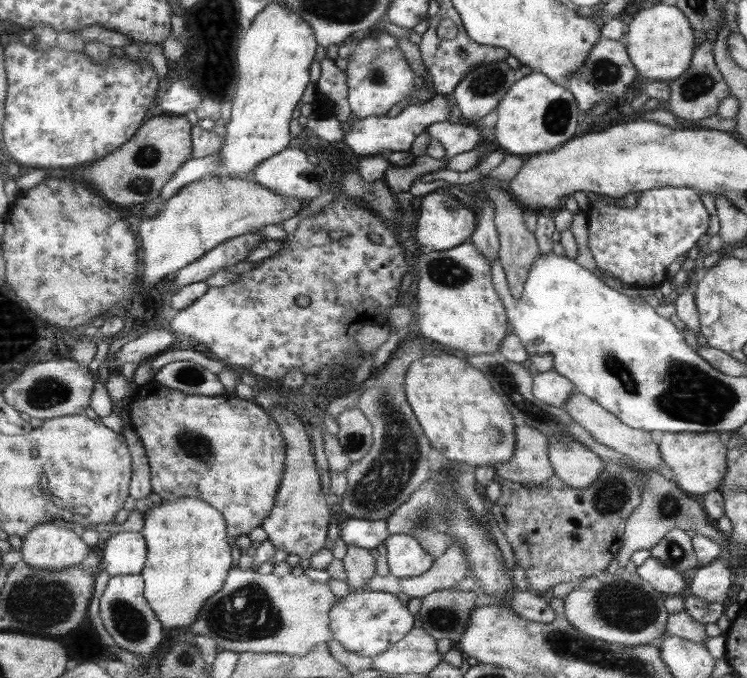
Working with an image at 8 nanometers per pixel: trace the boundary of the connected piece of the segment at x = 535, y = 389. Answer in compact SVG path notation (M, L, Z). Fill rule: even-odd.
M554 370L533 376L532 394L539 401L553 407L564 407L576 388L570 380Z

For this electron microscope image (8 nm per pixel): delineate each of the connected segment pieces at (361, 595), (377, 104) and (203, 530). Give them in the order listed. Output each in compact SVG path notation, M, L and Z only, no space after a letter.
M349 590L346 597L337 597L329 612L332 639L338 640L348 652L374 659L386 653L417 625L417 616L398 600L397 595L377 590Z
M376 28L353 46L347 65L347 101L359 119L386 115L388 110L412 96L414 73L397 40L385 30Z
M183 496L176 500L164 500L160 505L150 505L141 533L147 544L147 559L141 570L145 580L145 599L164 628L170 630L190 626L201 613L206 601L224 586L232 568L232 546L224 517L207 502L193 496Z

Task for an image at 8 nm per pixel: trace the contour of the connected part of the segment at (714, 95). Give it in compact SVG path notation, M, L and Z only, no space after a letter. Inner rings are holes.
M706 43L695 49L691 58L690 66L682 76L670 81L670 112L676 117L684 120L694 121L701 118L710 118L717 116L718 106L729 94L729 86L726 84L722 73L718 70L717 64L713 57L713 47Z

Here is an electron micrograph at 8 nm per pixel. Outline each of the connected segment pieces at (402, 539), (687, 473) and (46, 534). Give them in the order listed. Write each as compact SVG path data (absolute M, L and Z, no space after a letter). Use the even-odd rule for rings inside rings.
M392 534L384 542L389 572L398 578L424 574L434 564L434 558L408 534Z
M716 432L698 433L664 433L659 444L659 453L664 462L672 469L676 484L686 492L705 495L708 491L717 490L718 482L727 471L726 438Z
M51 522L37 524L22 541L23 561L40 570L64 570L79 564L90 547L82 541L79 529L58 527Z

